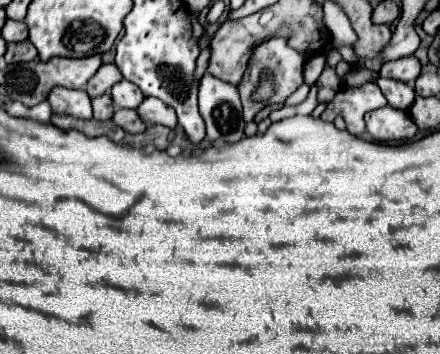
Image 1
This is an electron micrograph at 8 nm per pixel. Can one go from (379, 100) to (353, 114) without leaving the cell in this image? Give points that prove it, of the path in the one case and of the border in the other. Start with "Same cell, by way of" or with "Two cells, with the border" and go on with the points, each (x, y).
Same cell, by way of (360, 110)

